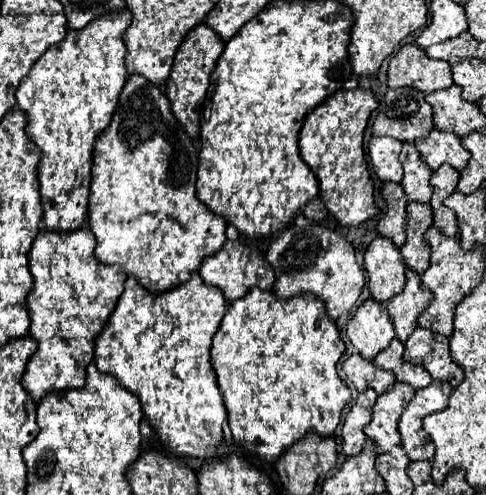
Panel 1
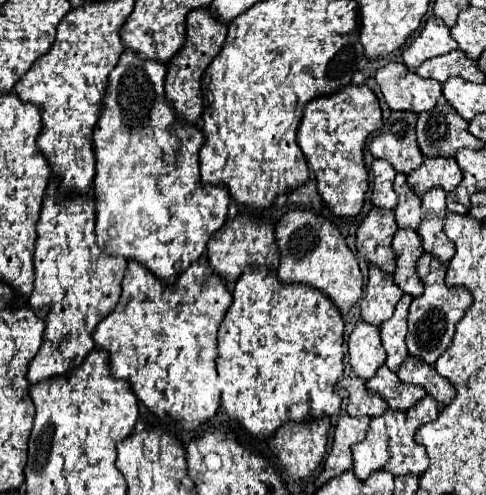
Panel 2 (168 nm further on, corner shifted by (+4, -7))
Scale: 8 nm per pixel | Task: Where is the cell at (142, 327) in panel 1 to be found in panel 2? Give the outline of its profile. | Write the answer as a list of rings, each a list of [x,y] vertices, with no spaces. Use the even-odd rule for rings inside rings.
[[[207,257],[195,261],[173,287],[167,287],[143,265],[129,263],[123,283],[121,299],[111,315],[107,315],[95,329],[93,341],[99,349],[109,353],[109,371],[115,379],[123,379],[131,385],[135,397],[161,421],[171,419],[177,429],[197,431],[209,423],[219,409],[221,393],[217,387],[217,333],[231,305],[231,291],[223,287],[223,281],[211,271]]]

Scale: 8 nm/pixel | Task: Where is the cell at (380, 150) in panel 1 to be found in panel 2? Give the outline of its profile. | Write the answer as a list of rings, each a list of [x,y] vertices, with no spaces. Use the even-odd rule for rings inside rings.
[[[375,159],[371,165],[373,171],[373,205],[383,207],[383,209],[395,209],[397,199],[393,191],[393,179],[395,179],[395,169],[383,161]]]

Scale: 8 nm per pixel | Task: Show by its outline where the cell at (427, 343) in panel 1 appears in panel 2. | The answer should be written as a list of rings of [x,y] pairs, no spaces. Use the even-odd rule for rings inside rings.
[[[407,357],[399,371],[397,377],[403,383],[413,383],[413,385],[421,385],[427,395],[435,397],[441,405],[447,405],[455,399],[455,387],[451,383],[447,383],[447,379],[443,379],[433,365],[423,363],[423,359],[415,359],[415,357]]]

